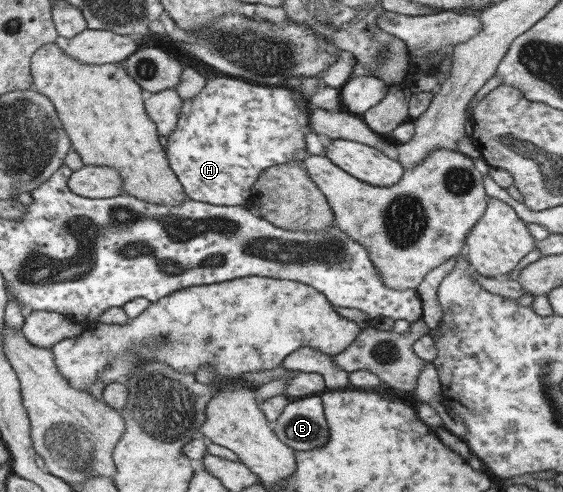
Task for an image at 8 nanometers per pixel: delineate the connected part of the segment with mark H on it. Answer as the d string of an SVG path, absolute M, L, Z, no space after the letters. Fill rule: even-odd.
M226 75L206 79L197 95L181 101L176 124L165 138L166 148L163 151L168 166L190 200L216 206L244 206L262 170L290 159L302 162L308 156L304 128L296 124L295 118L303 110L308 113L309 108L308 103L295 101L290 85L258 85Z

